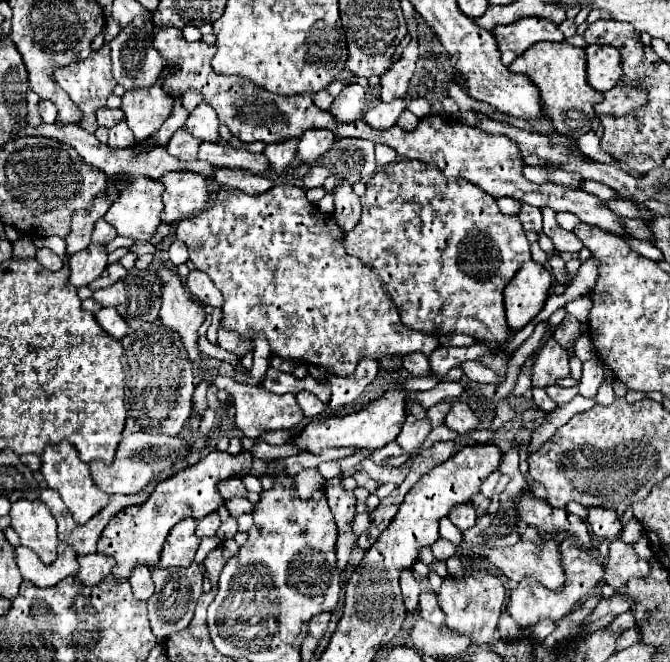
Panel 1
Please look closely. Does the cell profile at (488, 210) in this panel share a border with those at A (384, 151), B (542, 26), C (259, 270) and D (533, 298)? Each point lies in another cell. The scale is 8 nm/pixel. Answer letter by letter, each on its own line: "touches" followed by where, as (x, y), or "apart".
A: touches (388, 164)
B: apart
C: touches (385, 290)
D: touches (503, 296)

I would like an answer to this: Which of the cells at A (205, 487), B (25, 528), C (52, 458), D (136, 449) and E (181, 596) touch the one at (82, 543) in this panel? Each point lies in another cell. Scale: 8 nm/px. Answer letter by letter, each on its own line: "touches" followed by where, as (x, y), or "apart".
A: touches (116, 514)
B: touches (53, 518)
C: touches (69, 509)
D: touches (130, 494)
E: apart

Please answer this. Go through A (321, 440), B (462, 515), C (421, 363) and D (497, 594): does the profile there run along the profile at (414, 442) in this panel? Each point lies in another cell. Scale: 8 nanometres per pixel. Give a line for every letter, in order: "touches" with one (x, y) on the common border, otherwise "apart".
A: touches (401, 428)
B: apart
C: apart
D: apart

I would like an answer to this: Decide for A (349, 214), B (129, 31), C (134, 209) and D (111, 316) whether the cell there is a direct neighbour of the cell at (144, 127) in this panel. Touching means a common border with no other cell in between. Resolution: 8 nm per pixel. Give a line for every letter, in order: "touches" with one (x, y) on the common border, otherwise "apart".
A: apart
B: touches (143, 89)
C: apart
D: apart

